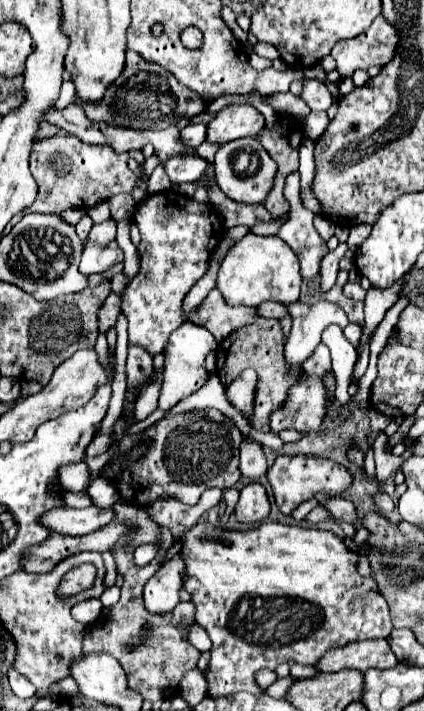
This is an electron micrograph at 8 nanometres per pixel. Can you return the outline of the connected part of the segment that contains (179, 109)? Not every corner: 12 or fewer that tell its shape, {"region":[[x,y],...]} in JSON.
{"region":[[126,52],[92,120],[164,130],[204,112],[166,68]]}

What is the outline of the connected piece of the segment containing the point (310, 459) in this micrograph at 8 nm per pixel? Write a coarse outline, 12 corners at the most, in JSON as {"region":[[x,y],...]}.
{"region":[[278,456],[266,476],[286,516],[352,484],[344,466]]}

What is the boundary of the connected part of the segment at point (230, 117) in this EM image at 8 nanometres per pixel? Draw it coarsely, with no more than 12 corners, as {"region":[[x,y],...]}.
{"region":[[250,104],[224,106],[206,126],[206,142],[256,136],[264,116]]}

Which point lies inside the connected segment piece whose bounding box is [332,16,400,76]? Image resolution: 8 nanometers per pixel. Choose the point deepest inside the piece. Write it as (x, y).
(375, 47)

